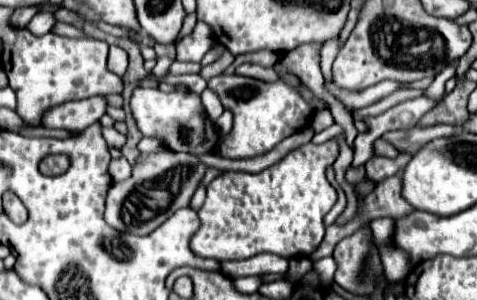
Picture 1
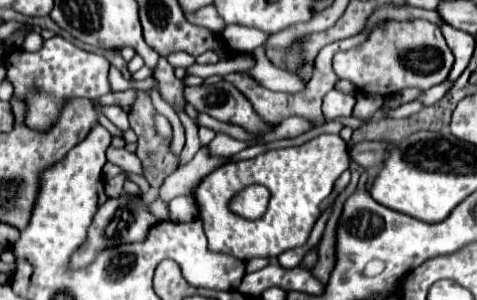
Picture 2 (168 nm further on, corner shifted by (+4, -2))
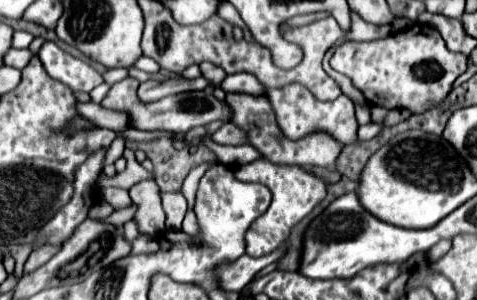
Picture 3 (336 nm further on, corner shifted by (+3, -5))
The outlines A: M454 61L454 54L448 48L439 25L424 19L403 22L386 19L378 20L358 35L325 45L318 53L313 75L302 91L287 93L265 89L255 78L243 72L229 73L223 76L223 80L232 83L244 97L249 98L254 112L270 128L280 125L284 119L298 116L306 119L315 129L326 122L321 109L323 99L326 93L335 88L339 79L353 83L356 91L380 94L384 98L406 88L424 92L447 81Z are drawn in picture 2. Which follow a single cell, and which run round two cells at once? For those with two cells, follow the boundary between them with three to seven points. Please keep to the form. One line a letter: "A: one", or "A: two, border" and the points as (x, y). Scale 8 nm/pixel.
A: two, border (385, 20), (360, 44), (338, 51), (332, 57), (332, 68), (339, 78)

